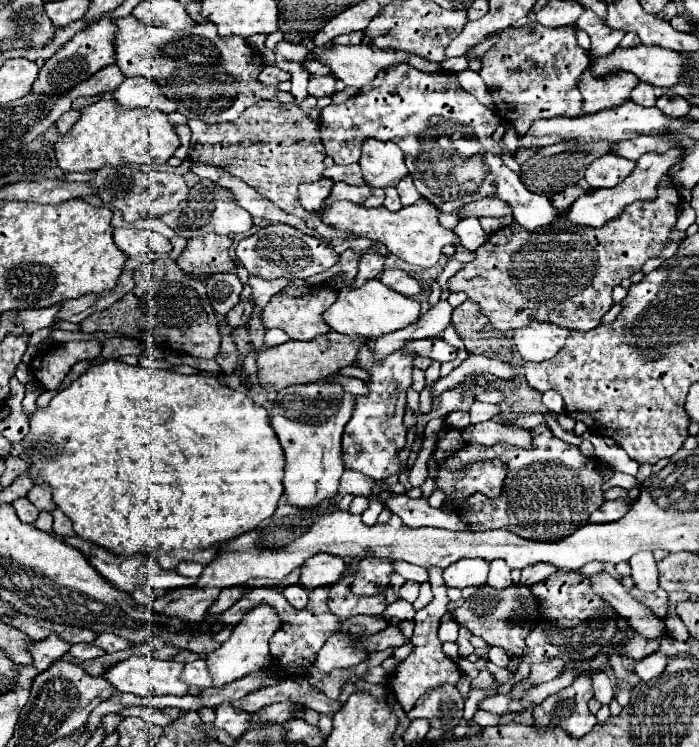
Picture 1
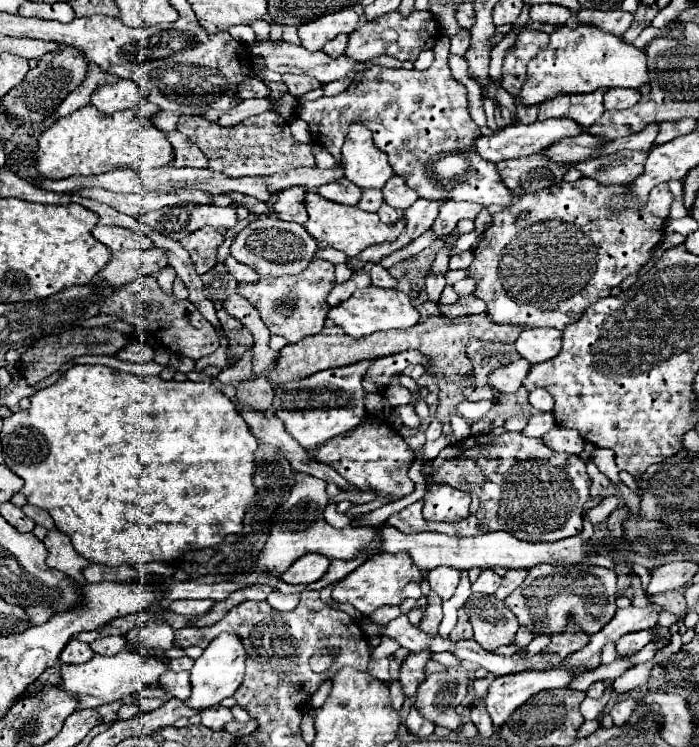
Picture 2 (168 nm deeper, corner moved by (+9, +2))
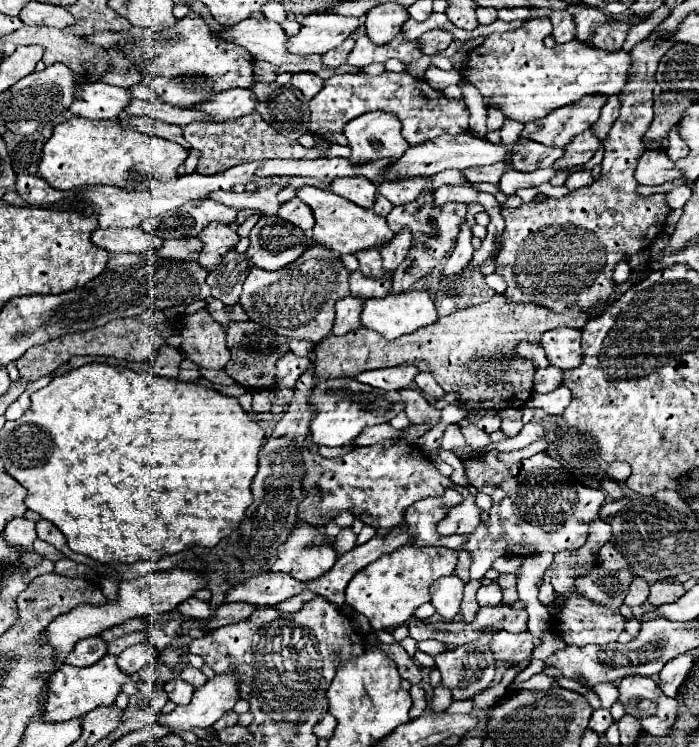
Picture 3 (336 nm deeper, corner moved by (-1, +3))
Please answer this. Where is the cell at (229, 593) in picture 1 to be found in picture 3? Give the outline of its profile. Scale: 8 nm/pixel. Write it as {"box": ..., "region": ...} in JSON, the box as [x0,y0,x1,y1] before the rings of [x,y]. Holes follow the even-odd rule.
{"box":[178,598,210,620],"region":[[[188,598],[186,602],[182,602],[178,606],[178,612],[188,616],[188,618],[196,618],[196,620],[206,620],[210,618],[210,604],[196,600],[196,598]]]}

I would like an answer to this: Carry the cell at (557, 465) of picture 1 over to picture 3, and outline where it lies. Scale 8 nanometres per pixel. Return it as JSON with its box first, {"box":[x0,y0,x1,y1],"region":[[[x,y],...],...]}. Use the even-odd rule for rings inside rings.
{"box":[225,454,606,606],"region":[[[486,454],[480,458],[464,460],[464,468],[466,468],[466,476],[470,484],[493,499],[488,520],[480,524],[472,534],[440,536],[436,532],[438,522],[445,517],[448,510],[463,501],[462,495],[449,488],[441,497],[429,497],[412,504],[406,510],[408,524],[404,526],[404,530],[400,526],[396,530],[390,530],[386,538],[374,536],[366,544],[352,548],[350,552],[346,552],[344,556],[336,560],[336,564],[332,566],[332,570],[328,570],[328,574],[312,582],[296,582],[296,578],[288,574],[278,574],[278,572],[256,574],[252,580],[248,580],[248,584],[231,588],[225,595],[226,602],[246,600],[254,606],[276,606],[278,602],[284,602],[300,594],[302,590],[312,590],[314,594],[326,598],[328,602],[342,606],[344,590],[348,582],[354,578],[354,574],[358,574],[370,562],[378,560],[382,554],[390,554],[406,542],[414,542],[416,546],[446,546],[452,550],[468,550],[472,554],[470,576],[472,580],[480,580],[486,574],[486,570],[492,566],[492,562],[500,556],[530,556],[538,552],[556,554],[560,550],[574,550],[574,548],[584,546],[588,538],[590,522],[598,516],[598,510],[602,502],[606,500],[604,492],[570,480],[568,474],[560,468],[558,460],[548,458],[544,454],[538,454],[520,464],[514,464],[512,468],[496,460],[494,454]]]}

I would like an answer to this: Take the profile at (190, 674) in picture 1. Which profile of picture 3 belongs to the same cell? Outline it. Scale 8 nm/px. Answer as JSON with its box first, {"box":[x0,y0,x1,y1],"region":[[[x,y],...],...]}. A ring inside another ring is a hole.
{"box":[164,678,194,704],"region":[[[176,678],[176,680],[170,680],[166,686],[164,686],[168,698],[174,702],[174,704],[188,704],[192,700],[192,694],[194,694],[194,688],[190,684],[186,684],[184,680]]]}

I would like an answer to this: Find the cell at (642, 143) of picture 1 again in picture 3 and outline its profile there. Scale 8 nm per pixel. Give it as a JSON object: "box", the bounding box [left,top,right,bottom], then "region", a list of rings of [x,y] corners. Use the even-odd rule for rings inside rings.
{"box":[512,138,564,172],"region":[[[520,138],[516,142],[516,150],[512,150],[512,166],[518,172],[534,172],[538,168],[550,168],[562,154],[564,154],[562,148],[550,148]]]}

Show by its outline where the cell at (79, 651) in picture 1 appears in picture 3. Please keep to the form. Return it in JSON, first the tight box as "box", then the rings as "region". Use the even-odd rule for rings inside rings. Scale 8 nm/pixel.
{"box":[64,636,108,668],"region":[[[90,636],[90,638],[84,638],[84,640],[76,642],[76,646],[66,656],[64,662],[70,664],[70,666],[86,668],[86,666],[96,664],[100,658],[104,658],[106,650],[108,650],[108,644],[100,636]]]}

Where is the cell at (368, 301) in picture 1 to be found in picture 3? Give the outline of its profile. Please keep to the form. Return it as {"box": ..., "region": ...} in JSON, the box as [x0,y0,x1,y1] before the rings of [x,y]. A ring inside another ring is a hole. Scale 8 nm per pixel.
{"box":[362,290,438,340],"region":[[[418,290],[402,292],[396,296],[390,294],[386,298],[370,298],[364,302],[364,310],[362,310],[362,324],[366,328],[380,332],[388,340],[396,340],[404,334],[412,334],[418,328],[434,324],[436,320],[438,320],[438,314],[436,314],[432,298],[426,292],[418,292]]]}

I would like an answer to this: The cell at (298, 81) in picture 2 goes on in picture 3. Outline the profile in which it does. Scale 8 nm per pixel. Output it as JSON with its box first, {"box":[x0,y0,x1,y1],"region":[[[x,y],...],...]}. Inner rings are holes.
{"box":[290,72,324,100],"region":[[[300,72],[300,74],[292,74],[290,84],[294,88],[298,88],[310,100],[310,98],[314,98],[320,92],[324,80],[318,74],[312,74],[312,72]]]}

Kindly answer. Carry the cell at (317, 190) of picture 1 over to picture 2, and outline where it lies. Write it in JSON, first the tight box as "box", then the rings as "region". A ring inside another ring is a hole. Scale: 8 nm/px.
{"box":[272,187,308,223],"region":[[[288,187],[284,189],[276,203],[272,205],[274,213],[284,219],[284,221],[296,221],[296,223],[306,223],[308,219],[308,213],[306,213],[306,203],[304,203],[304,197],[306,197],[308,189],[306,187]]]}

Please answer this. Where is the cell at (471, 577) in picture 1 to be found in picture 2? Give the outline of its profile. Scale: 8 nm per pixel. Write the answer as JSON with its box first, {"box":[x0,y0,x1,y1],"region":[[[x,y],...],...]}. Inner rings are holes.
{"box":[426,567,462,599],"region":[[[436,567],[434,571],[426,573],[426,579],[430,581],[432,591],[436,591],[442,599],[450,599],[460,583],[460,573],[462,571],[452,567]]]}

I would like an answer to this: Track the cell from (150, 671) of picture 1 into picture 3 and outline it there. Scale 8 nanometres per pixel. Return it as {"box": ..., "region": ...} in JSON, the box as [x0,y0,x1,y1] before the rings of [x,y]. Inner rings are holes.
{"box":[40,654,130,722],"region":[[[106,654],[100,662],[88,666],[88,668],[76,668],[62,664],[48,682],[48,696],[44,702],[44,714],[40,718],[44,722],[66,722],[72,718],[82,718],[96,706],[110,706],[114,704],[114,698],[120,694],[120,688],[124,682],[130,680],[118,666],[116,666],[116,656]]]}

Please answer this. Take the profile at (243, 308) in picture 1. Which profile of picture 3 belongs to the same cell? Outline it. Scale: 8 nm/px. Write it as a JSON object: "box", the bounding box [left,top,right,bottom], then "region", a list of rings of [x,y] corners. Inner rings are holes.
{"box":[226,322,290,390],"region":[[[232,322],[228,324],[226,342],[232,352],[232,358],[226,366],[230,378],[234,378],[240,386],[250,390],[272,390],[276,388],[276,362],[290,350],[288,338],[274,334],[272,330],[256,324],[256,322]]]}

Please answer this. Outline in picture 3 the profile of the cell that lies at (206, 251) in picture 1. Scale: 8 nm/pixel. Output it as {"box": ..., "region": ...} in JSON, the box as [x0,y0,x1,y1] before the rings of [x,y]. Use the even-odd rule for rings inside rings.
{"box":[198,222,240,272],"region":[[[212,222],[200,232],[200,240],[204,242],[204,248],[200,252],[198,262],[200,262],[200,266],[204,266],[210,272],[238,244],[240,238],[232,226]]]}

